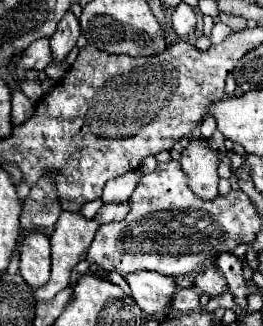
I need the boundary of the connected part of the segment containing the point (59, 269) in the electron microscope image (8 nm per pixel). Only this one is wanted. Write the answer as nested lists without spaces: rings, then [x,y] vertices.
[[[63,211],[63,213],[59,215],[59,219],[57,219],[57,223],[55,223],[55,229],[53,229],[53,233],[51,233],[51,237],[49,237],[49,239],[51,239],[51,279],[49,279],[49,283],[45,283],[43,287],[33,289],[33,297],[35,297],[37,303],[41,303],[41,301],[51,301],[59,291],[63,291],[63,289],[69,285],[69,281],[71,281],[71,271],[73,271],[73,267],[75,267],[81,259],[85,259],[87,249],[89,249],[89,245],[91,245],[93,235],[95,235],[97,229],[99,229],[99,225],[97,225],[95,221],[89,221],[89,219],[85,219],[85,217],[77,215],[77,213]]]

